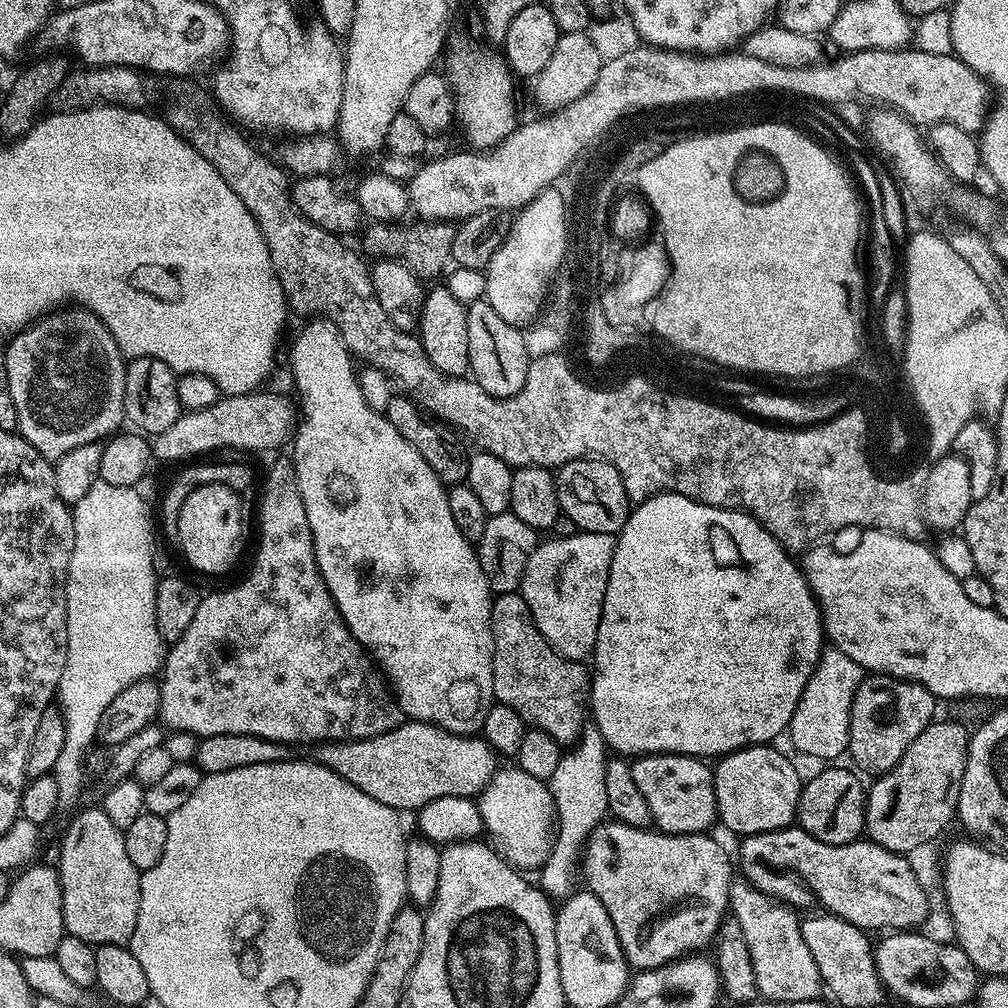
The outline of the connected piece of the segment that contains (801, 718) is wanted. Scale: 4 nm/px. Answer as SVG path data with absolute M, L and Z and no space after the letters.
M827 647L820 655L818 666L815 668L814 674L803 690L802 698L795 707L794 716L791 718L788 731L788 739L790 738L793 746L802 754L812 758L818 758L820 762L830 762L832 758L841 756L848 749L849 742L849 724L850 710L852 709L853 696L857 692L864 677L864 671L858 666L852 658L843 654L833 647Z

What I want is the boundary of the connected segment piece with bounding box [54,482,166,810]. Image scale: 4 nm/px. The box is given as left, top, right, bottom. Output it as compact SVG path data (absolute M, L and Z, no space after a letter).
M97 482L94 486L90 486L90 490L86 490L86 498L82 498L74 505L72 513L72 521L74 522L74 554L70 558L68 589L66 590L66 598L68 599L68 653L66 654L66 670L62 670L62 678L58 689L58 704L59 707L64 709L64 717L66 718L66 746L62 746L62 755L58 757L54 773L58 782L58 790L60 791L60 806L64 810L72 807L72 809L75 809L77 807L75 804L80 800L80 791L84 788L84 772L80 769L80 763L83 762L84 754L87 752L92 739L94 741L97 739L100 731L100 716L106 710L106 706L110 706L110 702L114 702L114 698L118 694L122 694L122 690L126 690L126 686L130 686L139 680L155 677L161 671L166 655L166 645L163 638L158 634L158 626L154 618L154 598L156 597L158 577L152 565L152 549L154 547L152 520L148 517L148 508L144 505L144 500L138 493L139 491L136 488L110 486L103 482Z

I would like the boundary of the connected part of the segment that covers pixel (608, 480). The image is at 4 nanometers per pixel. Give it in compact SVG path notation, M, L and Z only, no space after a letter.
M585 458L561 464L555 473L556 493L563 516L570 518L581 532L616 536L628 521L630 501L622 486L622 478L614 466L604 460Z

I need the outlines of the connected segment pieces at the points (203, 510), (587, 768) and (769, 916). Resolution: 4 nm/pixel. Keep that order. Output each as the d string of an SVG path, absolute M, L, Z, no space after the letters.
M207 484L195 488L186 498L186 502L182 502L182 510L178 510L178 534L174 540L175 543L180 543L180 548L194 571L205 572L208 576L220 576L235 566L236 559L240 556L240 548L236 543L244 532L244 508L240 505L240 500L241 493L226 486Z
M588 722L581 727L574 743L561 755L558 770L554 770L550 781L552 804L556 808L556 825L552 842L552 853L539 869L539 887L549 897L567 898L572 895L572 871L577 871L578 857L588 842L588 835L608 816L606 802L606 745L598 726Z
M743 878L733 879L728 891L728 906L730 915L738 918L738 922L742 925L746 946L750 949L750 962L754 962L754 978L758 982L760 996L763 999L777 1000L778 1002L806 1002L817 999L822 992L822 981L818 962L814 962L810 949L806 947L806 941L802 939L801 917L795 916L792 913L795 911L787 903L766 895L765 892L755 888Z

